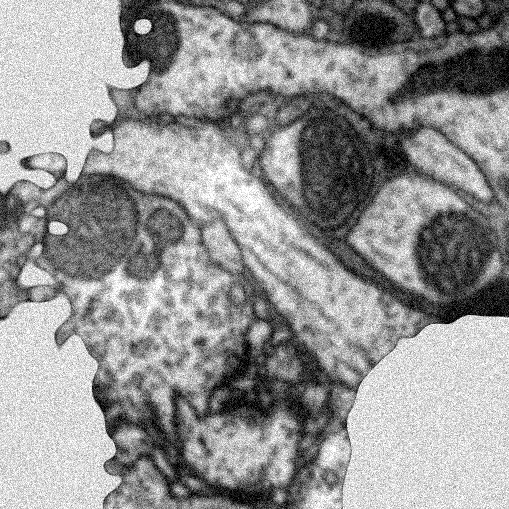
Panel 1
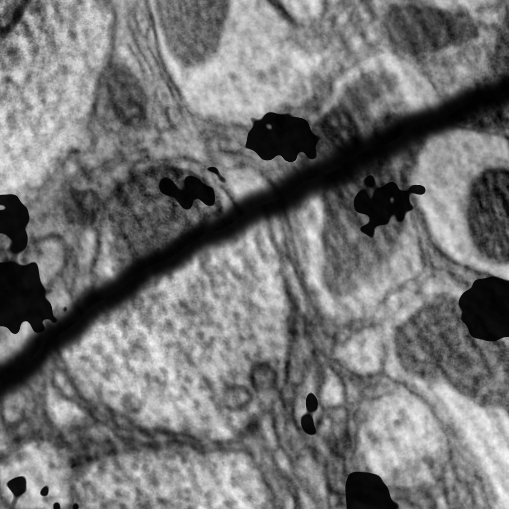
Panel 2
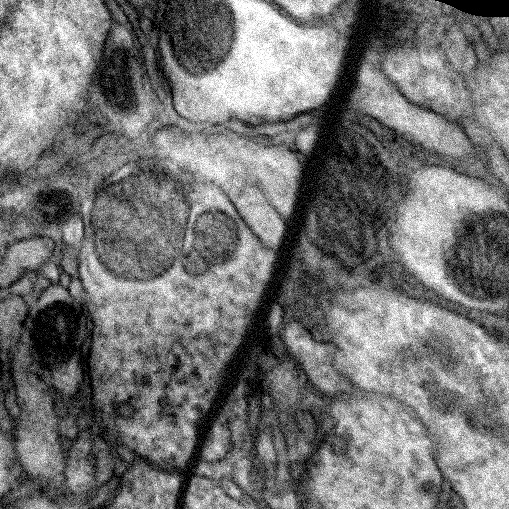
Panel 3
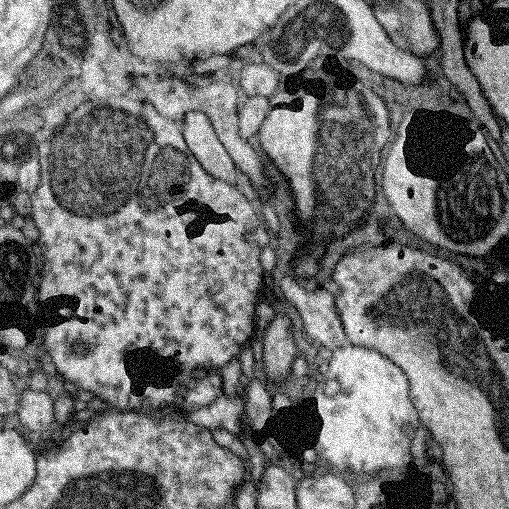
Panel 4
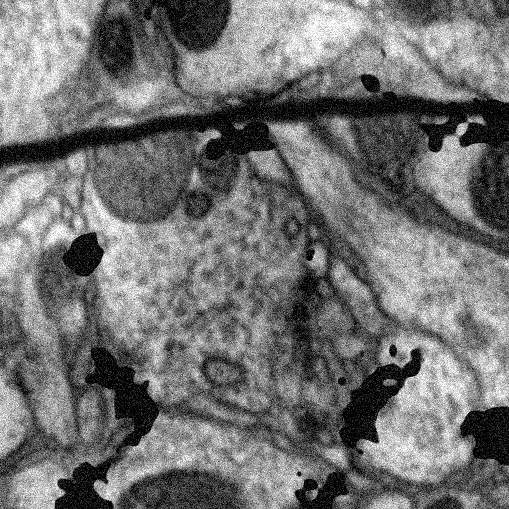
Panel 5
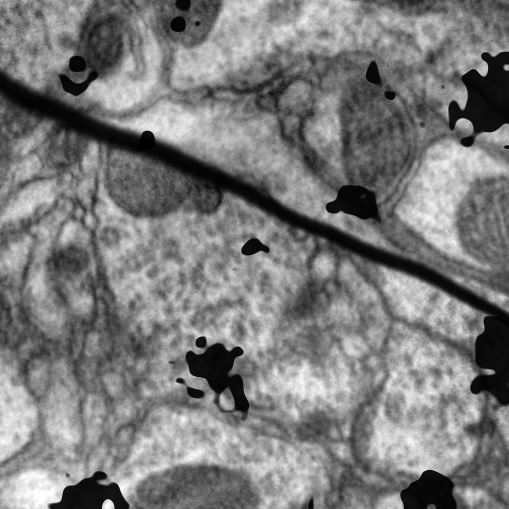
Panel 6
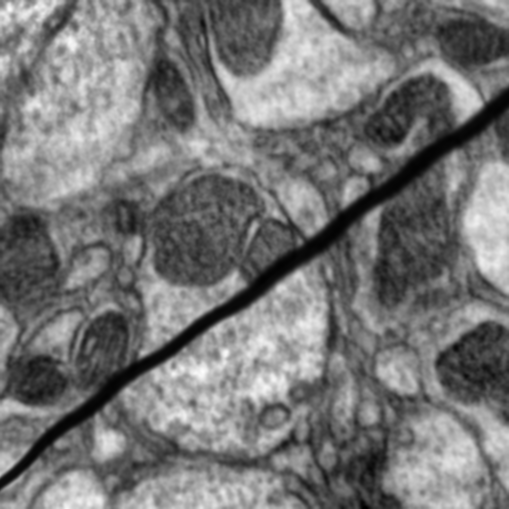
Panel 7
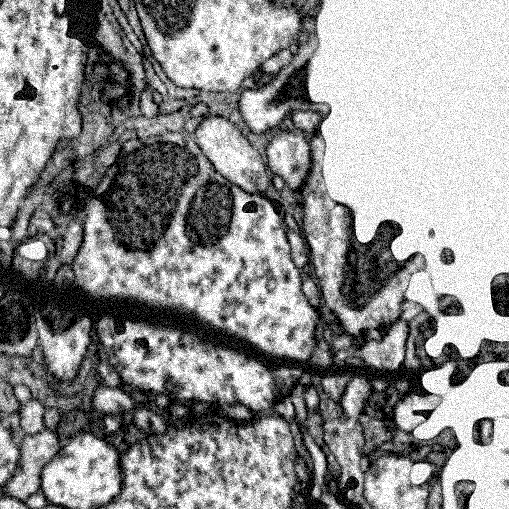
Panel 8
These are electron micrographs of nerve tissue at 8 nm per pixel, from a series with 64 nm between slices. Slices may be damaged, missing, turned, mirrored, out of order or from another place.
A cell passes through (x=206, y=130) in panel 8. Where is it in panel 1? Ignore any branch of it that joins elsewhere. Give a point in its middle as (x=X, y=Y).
(x=223, y=249)

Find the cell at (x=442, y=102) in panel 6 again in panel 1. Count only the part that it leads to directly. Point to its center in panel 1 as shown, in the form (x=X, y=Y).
(x=428, y=149)

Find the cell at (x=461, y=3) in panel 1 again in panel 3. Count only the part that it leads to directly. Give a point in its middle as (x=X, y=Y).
(x=504, y=26)

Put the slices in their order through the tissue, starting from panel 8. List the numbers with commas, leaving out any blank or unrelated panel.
8, 2, 7, 4, 3, 5, 6, 1

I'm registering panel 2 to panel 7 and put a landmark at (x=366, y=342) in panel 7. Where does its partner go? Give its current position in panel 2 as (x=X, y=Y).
(x=326, y=322)

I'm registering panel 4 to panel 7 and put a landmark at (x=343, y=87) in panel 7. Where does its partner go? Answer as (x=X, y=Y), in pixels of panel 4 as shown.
(x=241, y=16)

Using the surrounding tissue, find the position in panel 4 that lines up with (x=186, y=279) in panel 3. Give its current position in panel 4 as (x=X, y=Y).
(x=139, y=217)

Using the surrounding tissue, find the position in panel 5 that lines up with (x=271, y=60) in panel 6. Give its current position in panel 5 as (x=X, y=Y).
(x=280, y=70)

